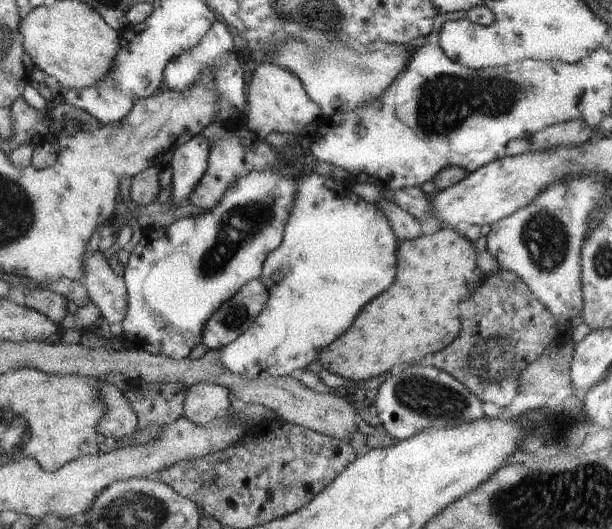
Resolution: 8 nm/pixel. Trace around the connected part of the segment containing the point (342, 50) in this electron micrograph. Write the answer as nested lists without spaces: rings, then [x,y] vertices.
[[[284,40],[272,44],[270,56],[262,63],[274,63],[274,66],[289,70],[300,80],[306,96],[318,104],[323,119],[332,118],[339,112],[358,110],[366,104],[374,104],[380,96],[392,86],[392,82],[406,70],[415,50],[404,44],[376,41],[368,44],[349,41],[344,44],[328,44],[322,48],[312,48],[300,40]]]

